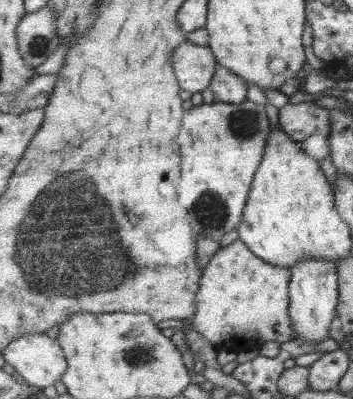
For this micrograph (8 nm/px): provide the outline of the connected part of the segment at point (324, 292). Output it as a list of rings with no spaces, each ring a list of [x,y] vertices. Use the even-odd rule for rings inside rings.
[[[308,258],[298,260],[290,269],[287,285],[288,317],[291,330],[295,337],[292,340],[302,340],[315,344],[329,337],[330,327],[336,324],[337,273],[335,263],[330,260]]]

